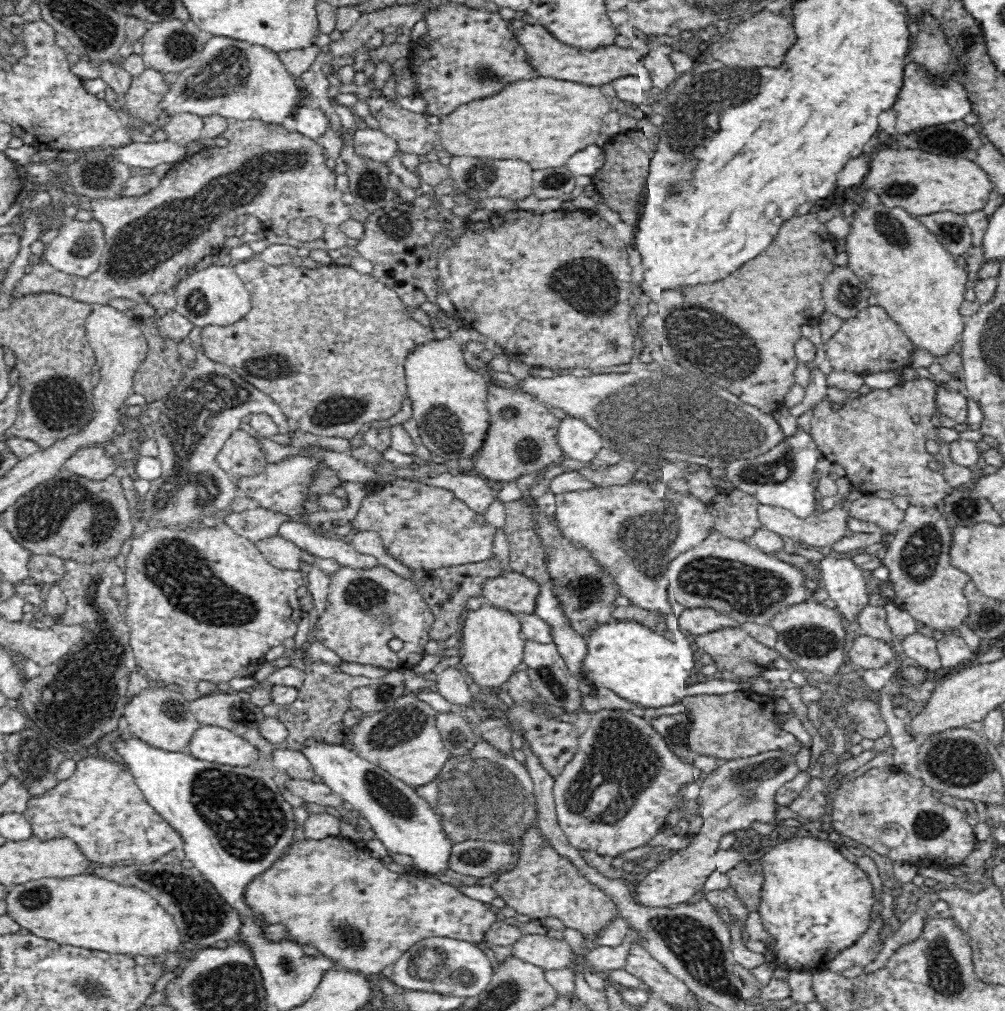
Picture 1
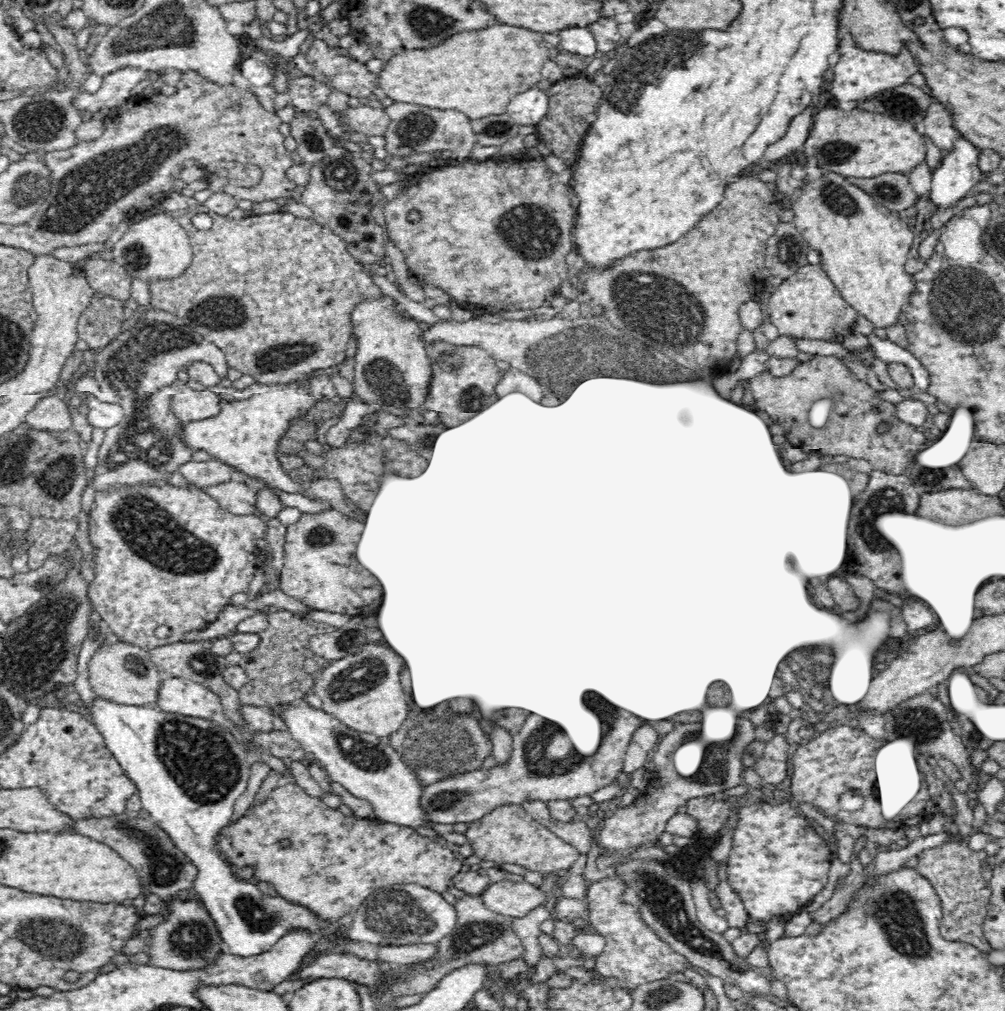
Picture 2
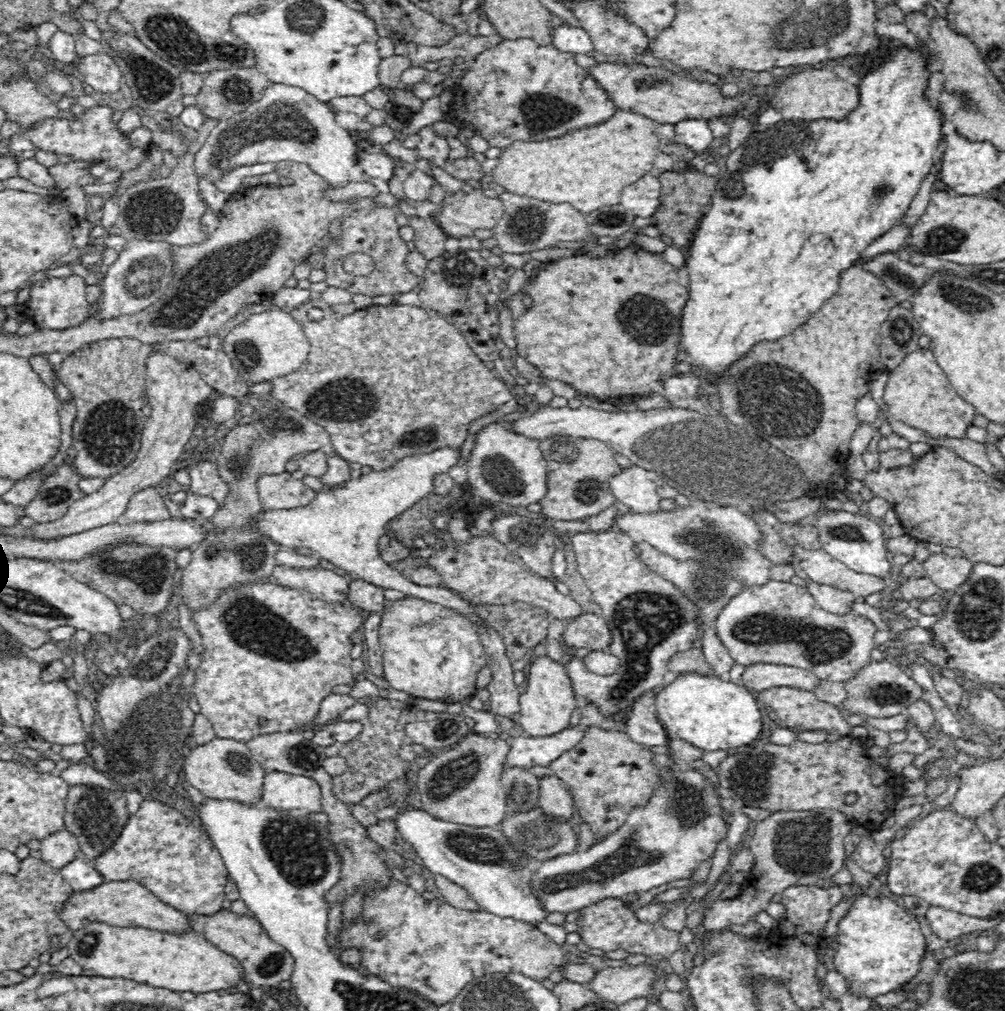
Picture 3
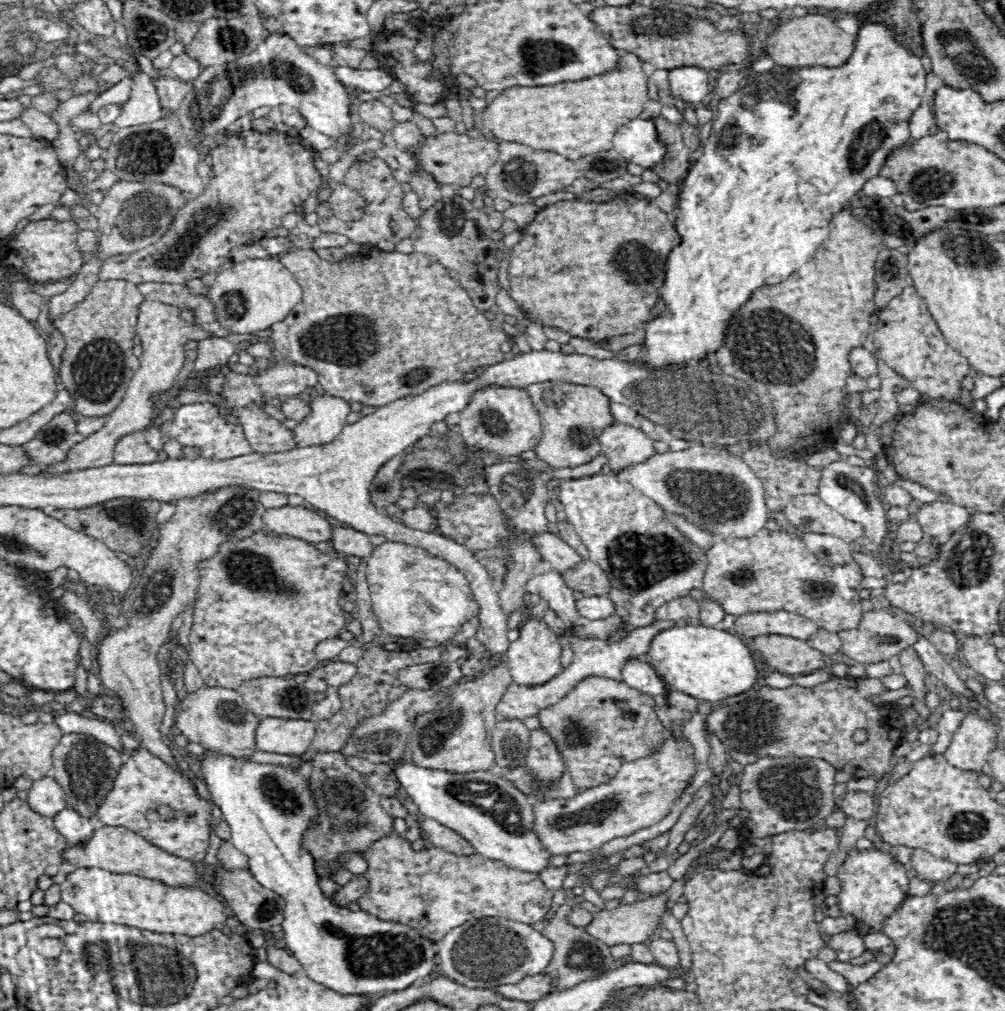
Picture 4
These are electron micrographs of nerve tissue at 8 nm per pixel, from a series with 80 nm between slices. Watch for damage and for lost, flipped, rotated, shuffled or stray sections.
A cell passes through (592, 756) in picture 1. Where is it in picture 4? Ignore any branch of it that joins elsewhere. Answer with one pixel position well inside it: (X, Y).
(641, 794)

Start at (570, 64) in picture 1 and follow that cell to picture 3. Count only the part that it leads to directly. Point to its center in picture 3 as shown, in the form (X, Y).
(660, 94)

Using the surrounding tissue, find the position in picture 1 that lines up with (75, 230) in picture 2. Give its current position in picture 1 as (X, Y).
(135, 282)

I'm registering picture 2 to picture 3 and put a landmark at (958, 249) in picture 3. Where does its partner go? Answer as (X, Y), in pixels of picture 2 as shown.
(845, 162)

